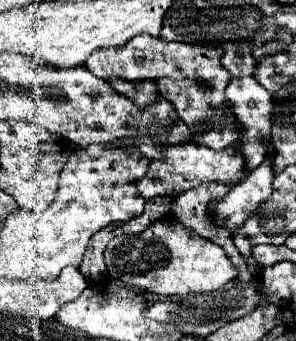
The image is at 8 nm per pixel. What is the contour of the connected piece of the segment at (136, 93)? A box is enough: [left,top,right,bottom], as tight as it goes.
[108,78,160,106]

